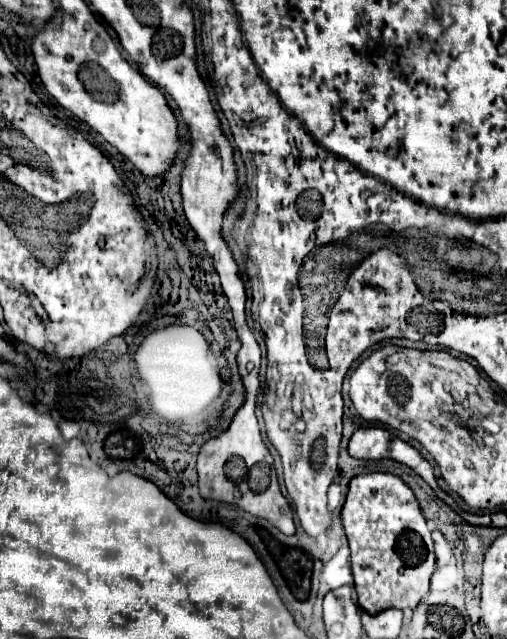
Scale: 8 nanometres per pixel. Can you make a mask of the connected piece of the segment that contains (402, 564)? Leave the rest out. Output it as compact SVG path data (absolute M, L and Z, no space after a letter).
M366 473L350 481L342 525L352 551L358 603L370 615L386 609L416 609L428 593L436 567L432 533L412 489L392 473Z

